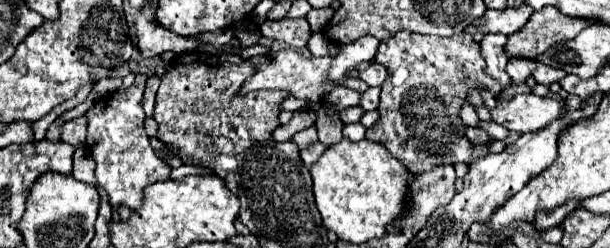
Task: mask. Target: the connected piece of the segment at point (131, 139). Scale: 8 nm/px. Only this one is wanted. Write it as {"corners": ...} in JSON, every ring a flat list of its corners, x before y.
{"corners":[[139,74,135,84,129,90,119,90,107,98,101,98,95,106,89,108,89,136,87,136,87,150,93,154,97,162,95,178,107,190,111,206,127,204,129,208,139,208,143,204,143,188,155,182,169,180,171,168,159,160,149,146,149,138,143,130,145,112,141,108,143,90,145,90,147,76]]}

